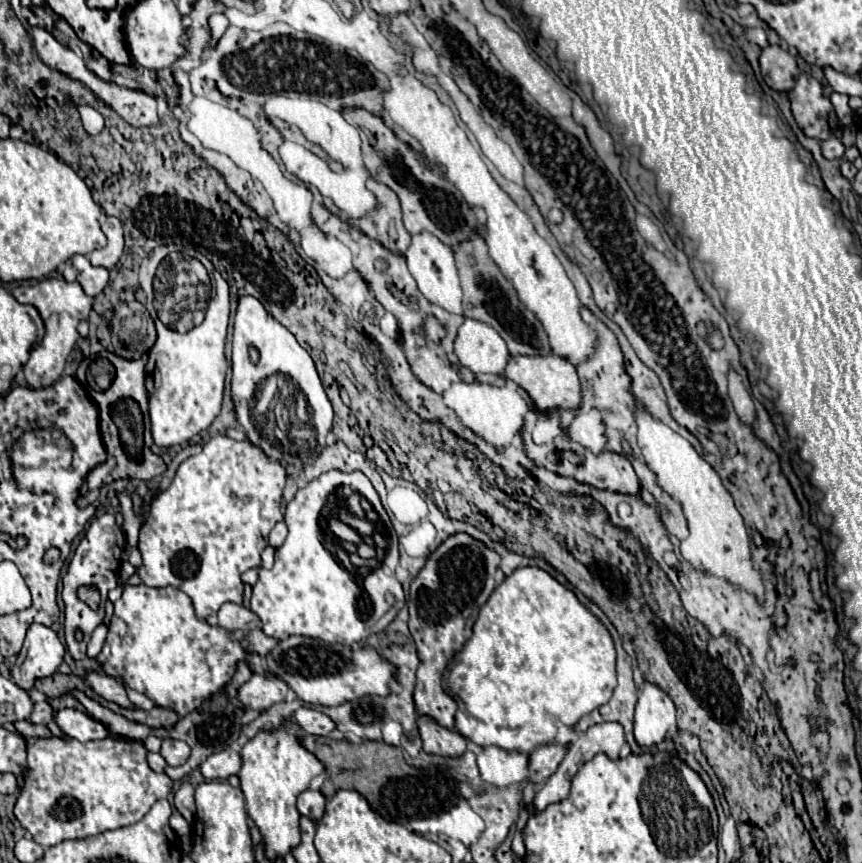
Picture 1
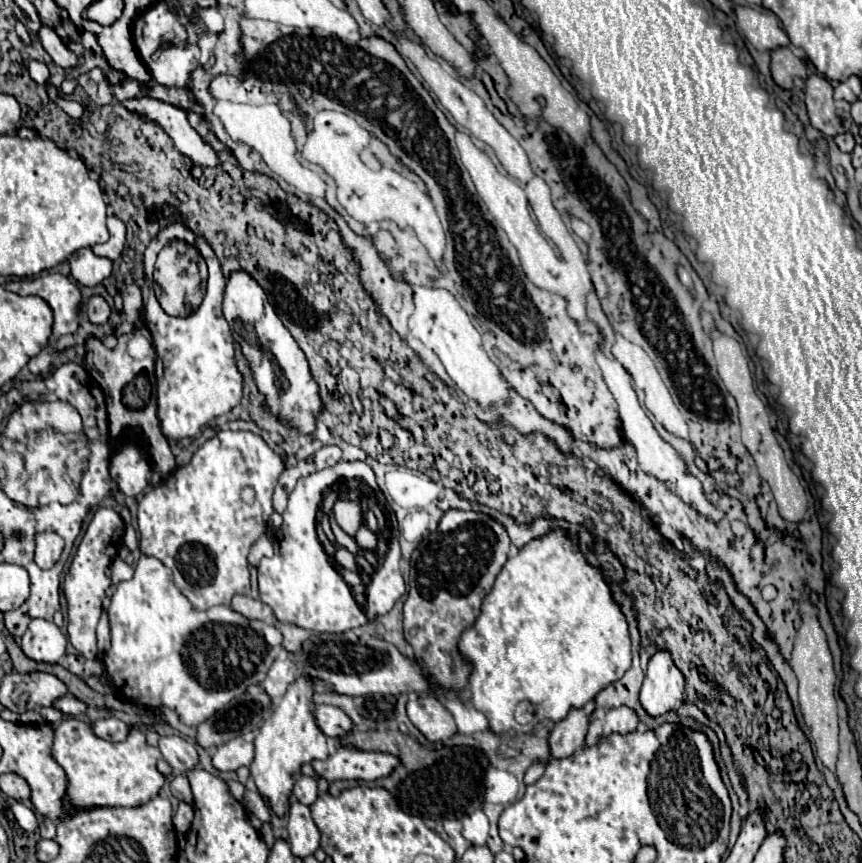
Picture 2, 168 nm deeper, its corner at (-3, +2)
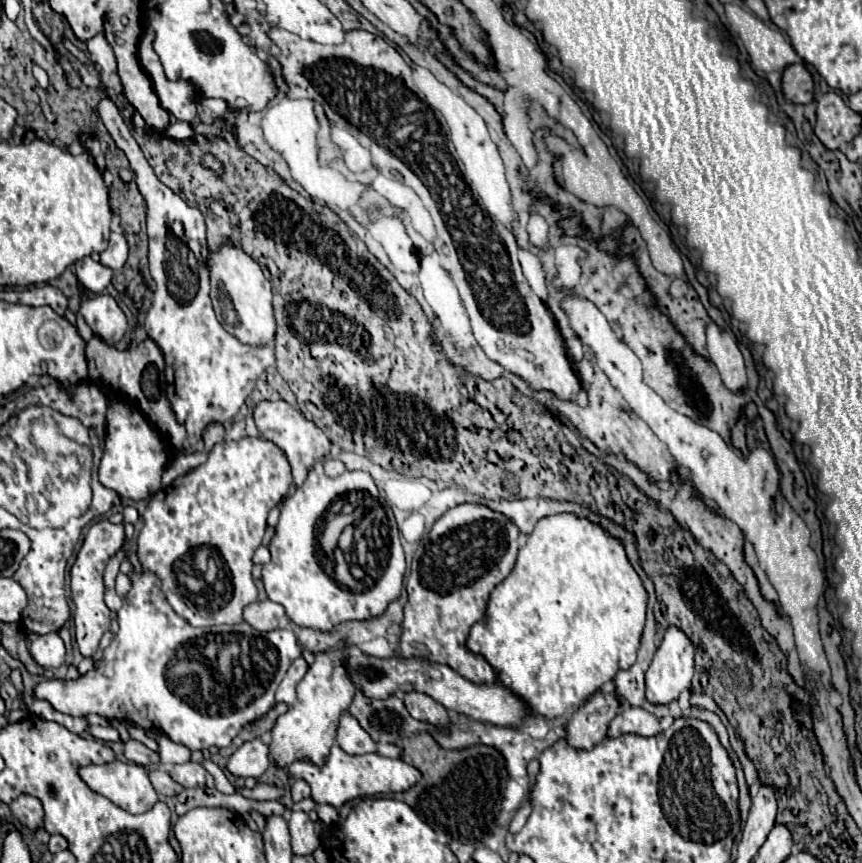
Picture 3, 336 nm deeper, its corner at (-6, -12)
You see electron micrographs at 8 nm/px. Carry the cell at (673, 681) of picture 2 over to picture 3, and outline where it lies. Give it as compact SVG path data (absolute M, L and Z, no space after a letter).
M671 625L657 647L657 653L645 673L645 683L647 683L647 699L653 703L669 703L679 697L679 693L687 687L691 687L691 677L693 677L693 667L695 667L695 651L697 647L689 641L689 637L675 625Z

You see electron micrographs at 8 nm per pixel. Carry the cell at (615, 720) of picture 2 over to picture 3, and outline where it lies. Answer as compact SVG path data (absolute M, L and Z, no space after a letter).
M627 707L625 711L621 711L609 727L609 737L615 735L623 735L623 733L637 733L637 735L657 735L659 729L659 719L655 715L651 715L649 711L641 709L641 707Z

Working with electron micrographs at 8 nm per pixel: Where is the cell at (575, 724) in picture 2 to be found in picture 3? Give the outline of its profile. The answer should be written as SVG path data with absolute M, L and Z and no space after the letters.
M597 691L591 695L567 723L567 741L575 749L591 749L595 743L603 741L609 729L609 723L617 715L621 697L611 691Z

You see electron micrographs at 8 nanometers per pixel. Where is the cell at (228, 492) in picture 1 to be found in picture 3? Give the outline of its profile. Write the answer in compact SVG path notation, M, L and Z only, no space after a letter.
M243 437L239 441L223 441L223 443L217 443L211 453L209 453L209 459L195 467L193 471L177 477L167 489L163 491L157 491L149 503L147 503L147 509L143 513L143 529L137 537L137 559L141 563L141 573L155 573L161 581L161 591L165 593L169 605L175 609L177 615L181 615L183 619L187 619L193 627L209 627L209 625L223 625L223 623L241 623L243 621L243 609L249 605L249 603L255 603L257 601L257 587L253 583L253 577L251 577L251 569L253 569L253 553L255 549L261 545L261 539L265 535L265 527L267 527L267 515L269 511L281 501L283 495L287 495L289 487L293 483L293 477L291 477L291 465L285 457L285 453L273 443L273 441L267 441L267 439L259 439L259 437Z

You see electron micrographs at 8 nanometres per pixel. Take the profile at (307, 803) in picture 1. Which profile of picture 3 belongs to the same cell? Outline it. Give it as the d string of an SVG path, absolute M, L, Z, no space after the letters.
M295 779L293 785L291 785L291 797L293 797L293 801L301 801L301 799L305 799L309 795L311 795L309 785L303 779Z

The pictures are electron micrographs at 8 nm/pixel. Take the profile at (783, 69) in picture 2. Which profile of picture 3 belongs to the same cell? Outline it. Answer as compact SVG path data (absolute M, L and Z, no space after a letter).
M795 63L783 73L783 93L793 103L813 101L813 77L803 63Z

